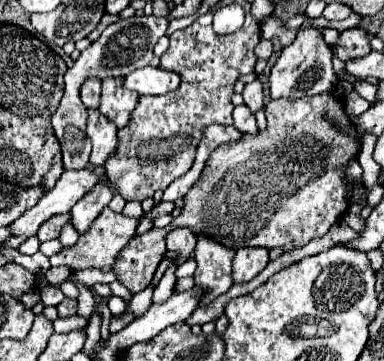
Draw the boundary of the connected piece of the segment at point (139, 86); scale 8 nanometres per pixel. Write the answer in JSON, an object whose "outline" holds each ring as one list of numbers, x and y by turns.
{"outline":[[143,67,135,69,125,77,125,87,137,91,139,95,163,95,171,93,179,87,181,77,175,71,167,71,161,67]]}

